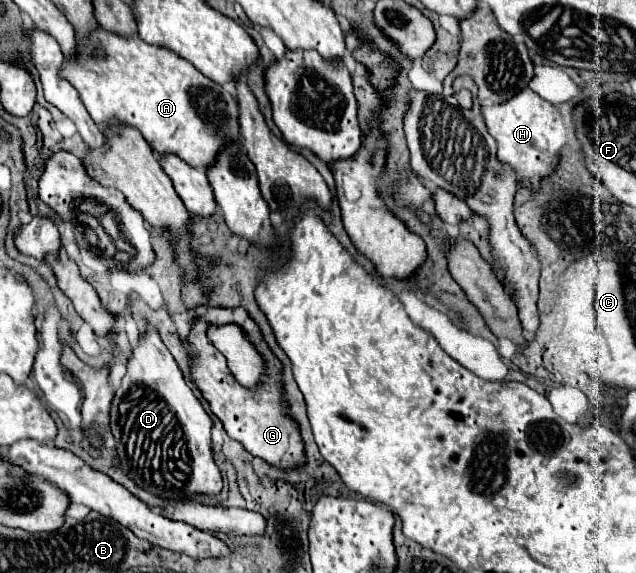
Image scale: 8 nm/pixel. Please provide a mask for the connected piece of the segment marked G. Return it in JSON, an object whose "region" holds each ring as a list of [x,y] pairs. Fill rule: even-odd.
{"region":[[[210,307],[208,311],[200,313],[198,319],[194,321],[186,343],[188,343],[188,353],[194,357],[192,379],[198,385],[198,389],[202,391],[204,399],[208,399],[212,413],[224,423],[226,433],[232,439],[240,441],[248,453],[264,459],[266,463],[270,463],[278,469],[300,469],[300,467],[304,467],[306,451],[304,451],[300,427],[298,427],[296,419],[292,419],[288,415],[288,399],[284,395],[284,383],[282,383],[282,365],[276,359],[276,355],[272,353],[272,349],[268,347],[264,335],[260,335],[260,327],[256,327],[256,323],[248,315],[248,311],[244,311],[242,307],[234,307],[234,309],[214,309],[214,307]],[[210,323],[214,323],[214,325],[236,323],[250,335],[252,343],[264,355],[264,361],[268,365],[268,377],[264,379],[262,387],[246,389],[234,379],[234,375],[230,373],[230,369],[226,365],[226,357],[220,351],[216,351],[212,341],[206,337],[206,327]]]}

